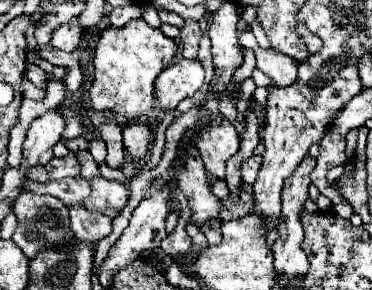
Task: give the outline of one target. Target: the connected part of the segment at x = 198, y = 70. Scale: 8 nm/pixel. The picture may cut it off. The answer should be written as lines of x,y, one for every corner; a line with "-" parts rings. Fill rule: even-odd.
178,59
156,79
156,99
162,109
174,109
184,97
194,95
204,85
204,67
198,59

